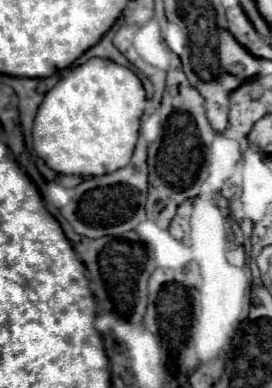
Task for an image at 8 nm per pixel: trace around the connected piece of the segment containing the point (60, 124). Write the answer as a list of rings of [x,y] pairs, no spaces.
[[[93,57],[83,65],[65,70],[59,83],[45,95],[33,125],[35,153],[47,163],[47,167],[51,167],[57,173],[81,175],[81,177],[113,173],[131,161],[137,143],[139,119],[143,111],[145,111],[145,89],[139,77],[131,69],[121,67],[111,59]]]

